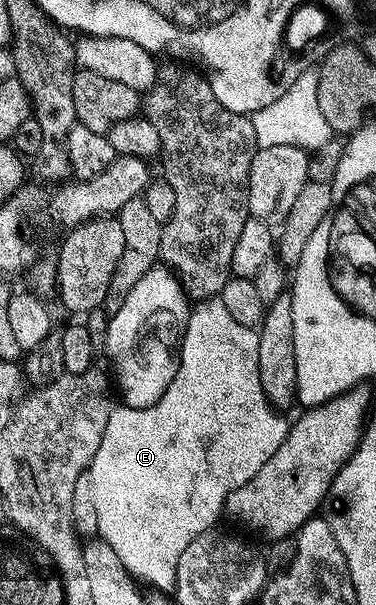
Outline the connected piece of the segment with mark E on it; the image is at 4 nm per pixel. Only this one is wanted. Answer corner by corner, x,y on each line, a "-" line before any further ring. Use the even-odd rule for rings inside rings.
212,297
204,299
198,304
199,307
190,312
187,317
187,325
183,329
183,338
177,348
177,370
169,389
151,407
137,409
126,405
116,406
109,413
108,424
105,427
104,436
101,439
100,448
93,457
89,468
89,480
93,497
93,508
96,510
97,535
100,540
106,542
114,553
120,557
125,569
131,576
134,576
140,584
148,583
151,589
167,589
174,584
177,561
181,553
203,531
210,531
216,526
219,514
223,515
224,503
231,493
257,473
259,469
277,451
287,437
289,419
286,414
280,413
272,407
271,402
265,397
261,389
259,377
259,366
257,365
257,345
259,344
258,334
252,328
245,327
233,321
229,317
229,309
225,309
222,298

